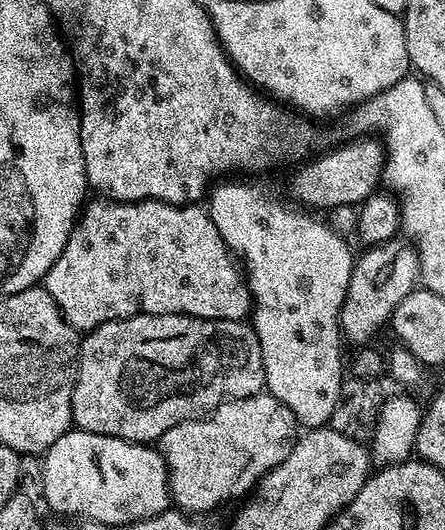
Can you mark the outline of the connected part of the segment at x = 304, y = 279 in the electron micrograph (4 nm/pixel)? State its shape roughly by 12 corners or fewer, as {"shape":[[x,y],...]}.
{"shape":[[259,182],[210,187],[266,393],[326,426],[353,253]]}

